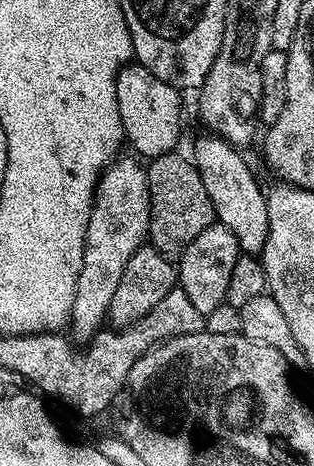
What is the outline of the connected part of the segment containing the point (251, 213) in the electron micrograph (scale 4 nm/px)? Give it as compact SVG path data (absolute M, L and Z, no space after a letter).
M210 133L195 143L193 162L205 181L205 193L213 201L213 209L218 222L225 224L229 233L237 237L240 252L258 256L269 237L269 213L264 188L259 188L251 167L242 159L240 148Z

